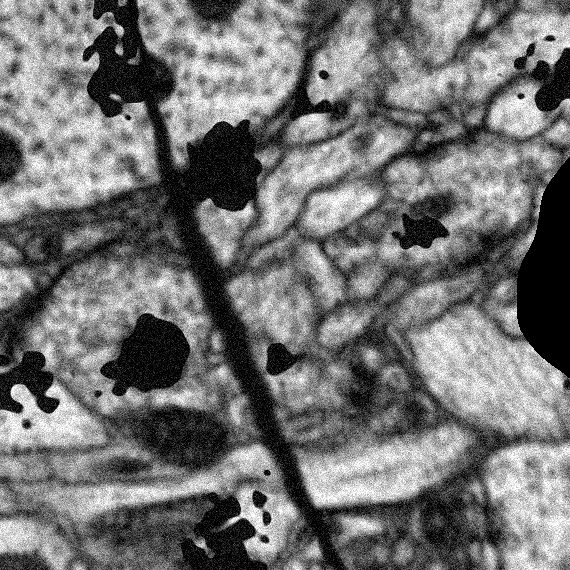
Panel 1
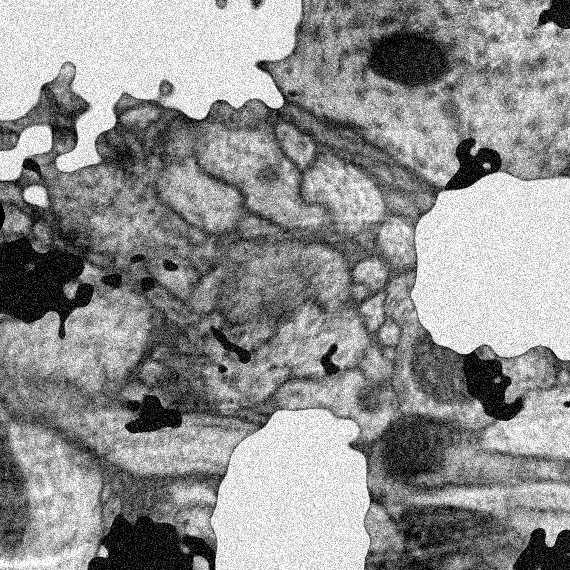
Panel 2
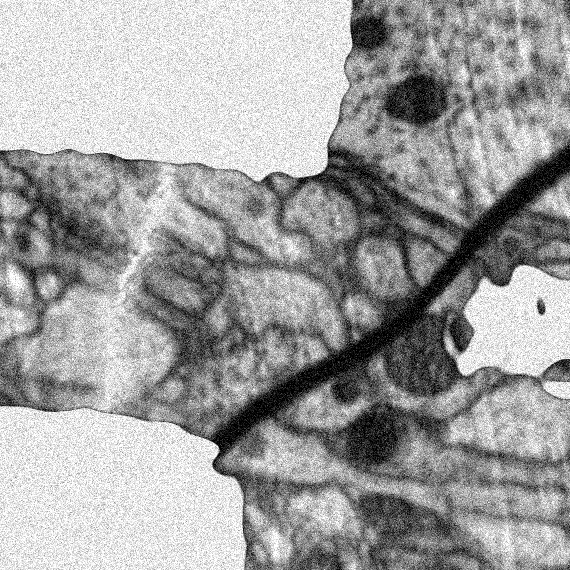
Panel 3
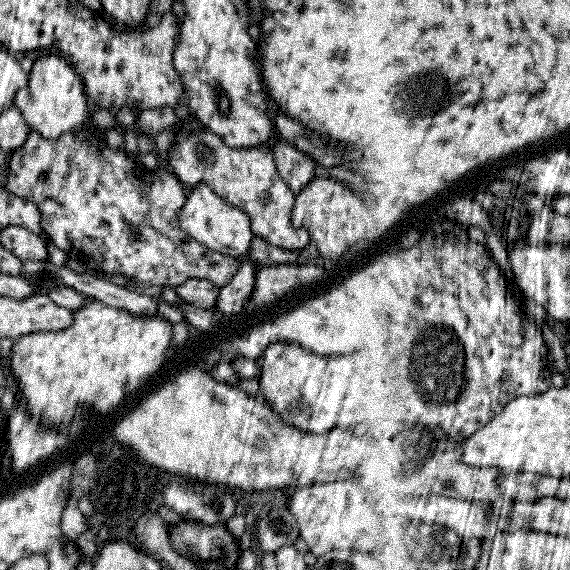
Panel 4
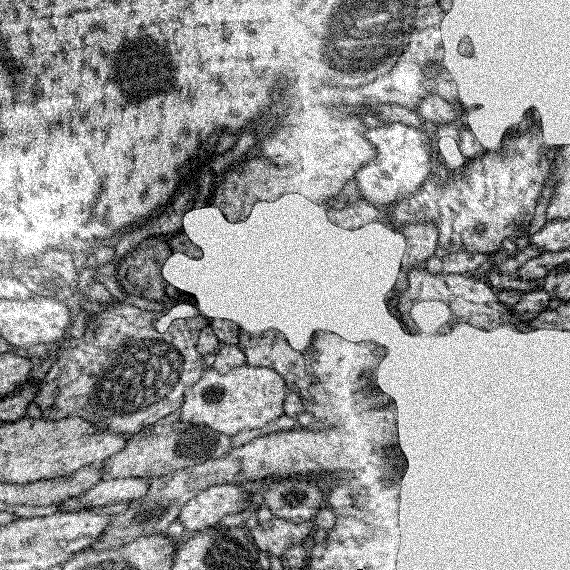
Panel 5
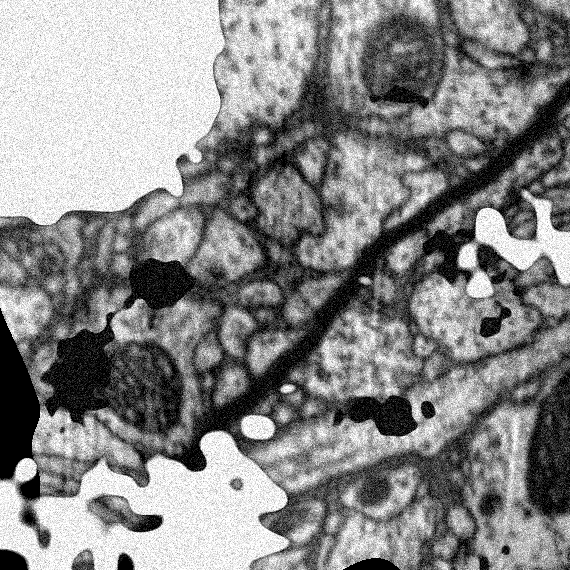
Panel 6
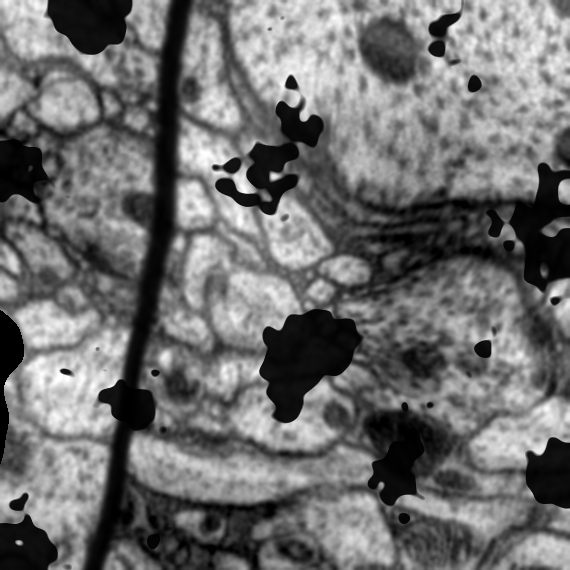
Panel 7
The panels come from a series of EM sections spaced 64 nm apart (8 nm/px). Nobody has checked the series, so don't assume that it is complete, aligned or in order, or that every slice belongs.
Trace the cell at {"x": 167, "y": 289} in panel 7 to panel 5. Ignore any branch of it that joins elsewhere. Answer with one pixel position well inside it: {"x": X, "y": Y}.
{"x": 419, "y": 241}

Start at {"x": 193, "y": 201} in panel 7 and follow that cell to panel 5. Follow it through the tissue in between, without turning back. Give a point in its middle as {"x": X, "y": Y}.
{"x": 404, "y": 150}

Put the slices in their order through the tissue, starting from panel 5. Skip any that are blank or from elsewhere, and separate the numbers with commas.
5, 6, 3, 2, 4, 1, 7

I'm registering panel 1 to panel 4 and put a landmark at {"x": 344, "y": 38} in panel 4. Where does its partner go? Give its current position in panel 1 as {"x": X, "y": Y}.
{"x": 225, "y": 43}

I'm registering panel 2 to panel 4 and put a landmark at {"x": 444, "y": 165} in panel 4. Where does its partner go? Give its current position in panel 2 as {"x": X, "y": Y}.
{"x": 451, "y": 142}

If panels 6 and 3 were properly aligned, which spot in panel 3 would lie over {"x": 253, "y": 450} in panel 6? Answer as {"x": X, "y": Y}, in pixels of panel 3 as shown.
{"x": 287, "y": 434}

